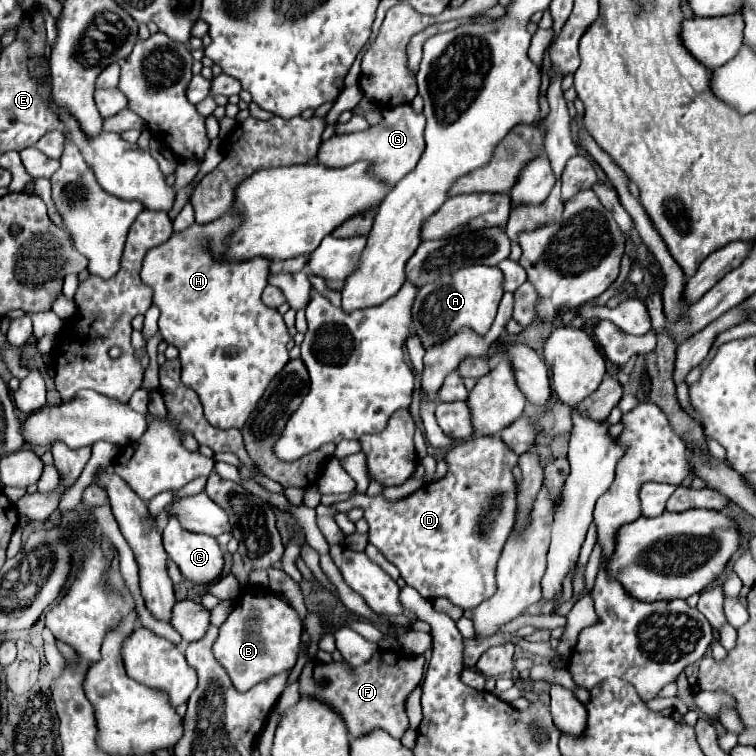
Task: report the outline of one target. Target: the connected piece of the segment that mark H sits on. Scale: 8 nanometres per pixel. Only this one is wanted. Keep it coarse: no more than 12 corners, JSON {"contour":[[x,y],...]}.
{"contour":[[237,215],[147,251],[141,281],[205,419],[241,429],[291,335]]}

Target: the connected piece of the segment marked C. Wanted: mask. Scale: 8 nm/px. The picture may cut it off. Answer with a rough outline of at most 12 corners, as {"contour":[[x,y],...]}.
{"contour":[[169,519],[163,547],[183,577],[211,585],[223,573],[215,537]]}

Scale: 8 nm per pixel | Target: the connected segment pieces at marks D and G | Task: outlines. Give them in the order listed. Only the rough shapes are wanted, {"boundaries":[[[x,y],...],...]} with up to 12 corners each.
{"boundaries":[[[451,447],[397,503],[355,493],[369,541],[423,599],[495,593],[517,455]],[[411,105],[383,111],[383,123],[333,135],[317,163],[369,163],[393,189],[415,169],[425,117]]]}

